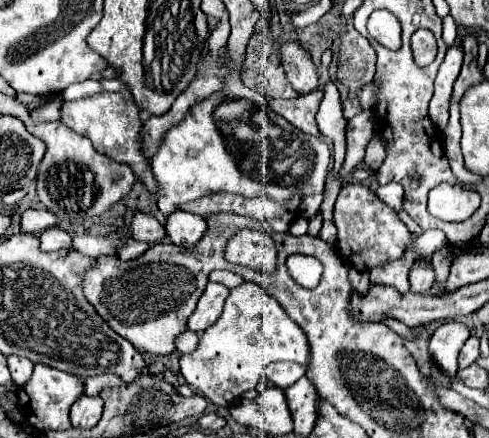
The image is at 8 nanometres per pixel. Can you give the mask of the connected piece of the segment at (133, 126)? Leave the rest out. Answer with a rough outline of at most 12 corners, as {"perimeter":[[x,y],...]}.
{"perimeter":[[119,93],[65,101],[61,121],[97,153],[137,171],[155,195],[141,155],[139,109]]}

